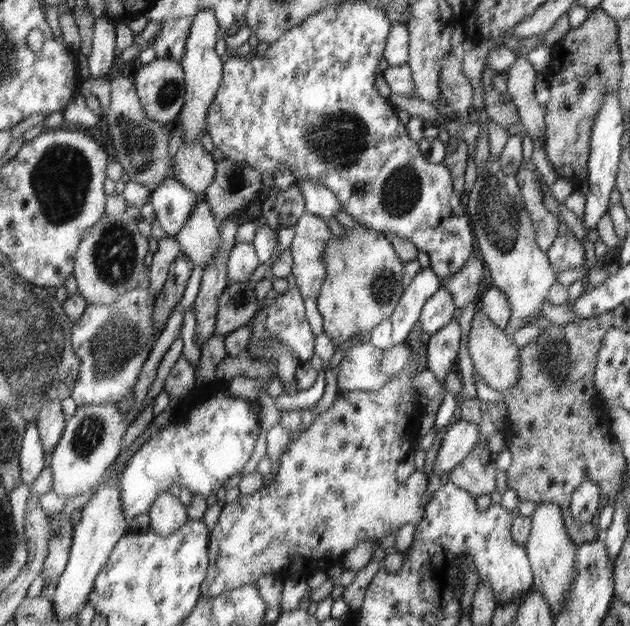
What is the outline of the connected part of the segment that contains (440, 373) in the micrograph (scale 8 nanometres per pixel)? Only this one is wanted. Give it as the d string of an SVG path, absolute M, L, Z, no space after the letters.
M452 318L452 322L448 323L447 327L440 329L439 333L430 336L428 344L425 345L427 349L427 369L432 371L432 373L434 373L434 375L437 377L438 381L441 381L441 383L444 384L444 390L445 390L446 375L448 375L450 367L453 366L457 367L456 357L458 357L458 349L460 349L460 341L462 341L462 333L460 325L455 318Z

